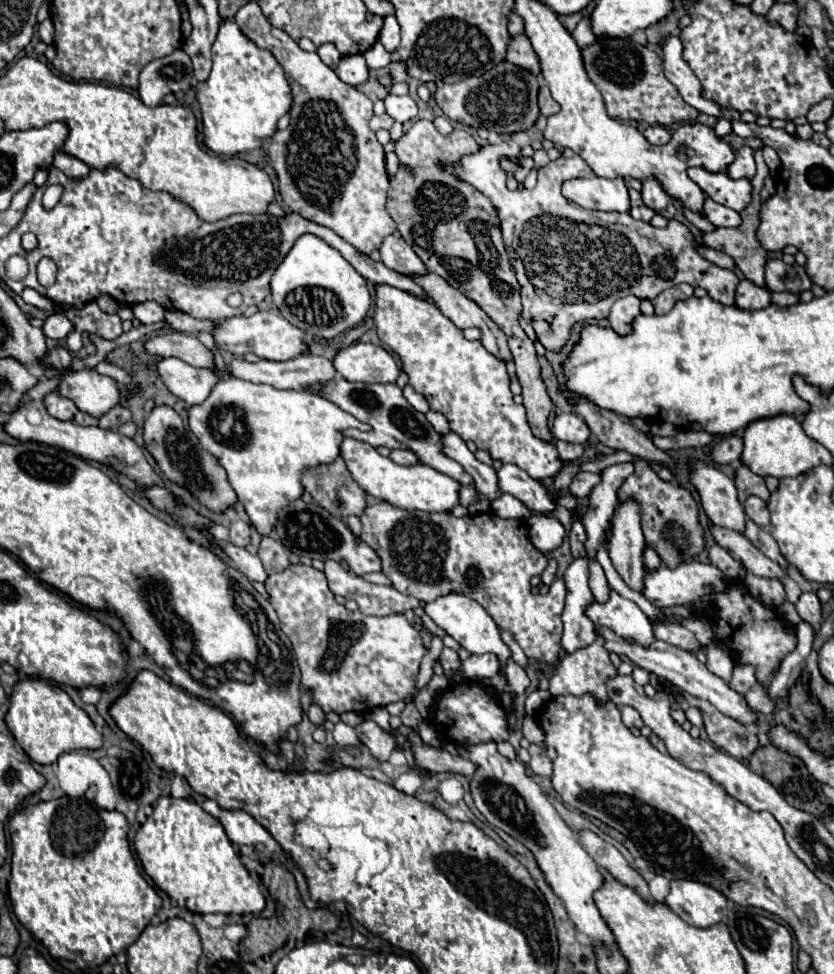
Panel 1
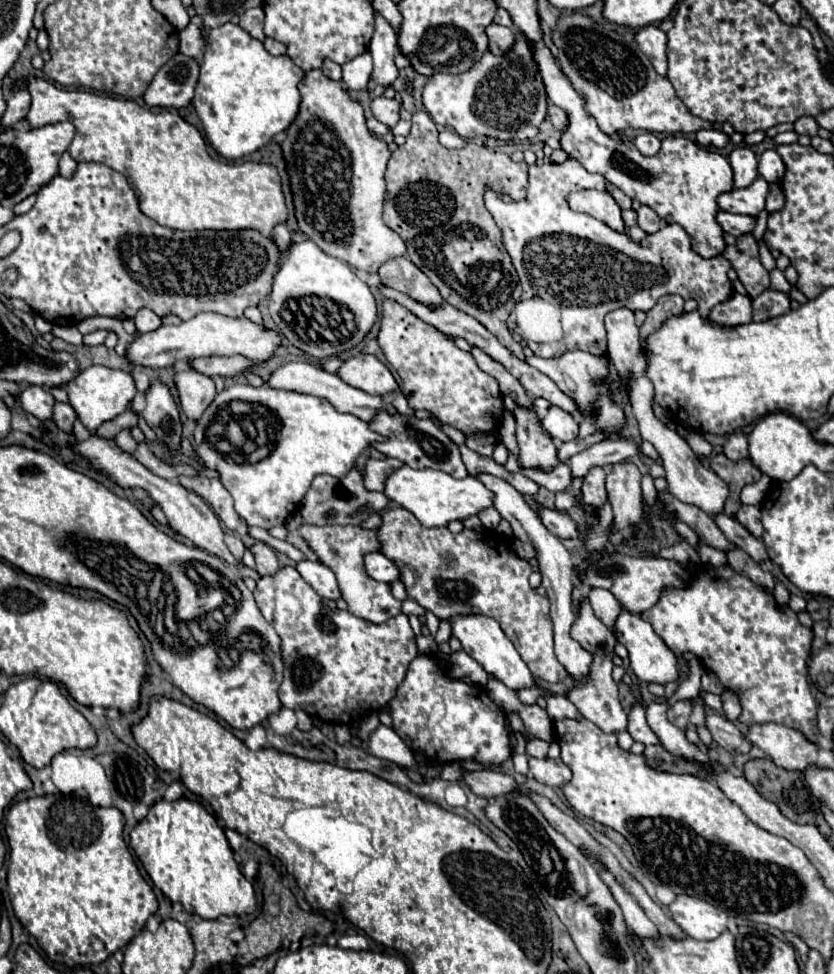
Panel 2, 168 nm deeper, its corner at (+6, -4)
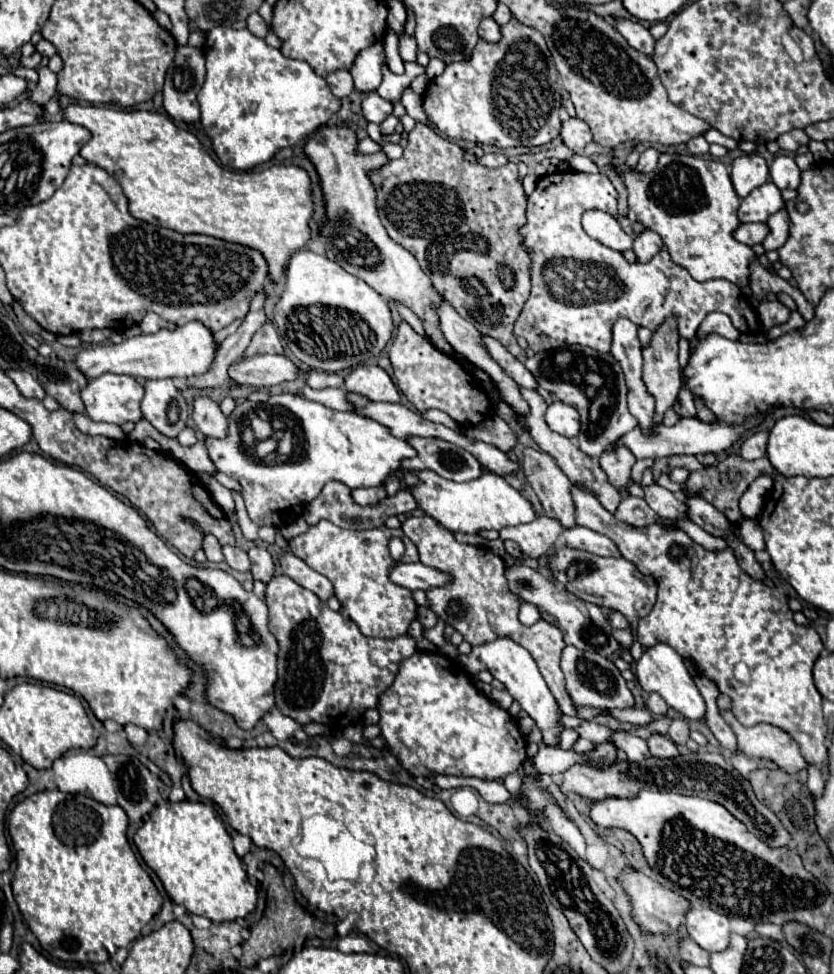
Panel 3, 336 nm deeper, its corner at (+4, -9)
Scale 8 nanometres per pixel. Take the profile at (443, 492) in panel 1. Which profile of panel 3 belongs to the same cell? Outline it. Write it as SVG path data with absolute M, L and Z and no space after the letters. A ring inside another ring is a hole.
M431 470L415 472L415 474L421 478L421 484L411 488L411 494L419 502L419 508L431 518L435 518L449 532L465 532L465 534L479 534L483 530L499 532L501 528L527 524L537 518L533 504L519 490L515 490L505 478L497 474L485 472L481 478L461 484L441 478Z

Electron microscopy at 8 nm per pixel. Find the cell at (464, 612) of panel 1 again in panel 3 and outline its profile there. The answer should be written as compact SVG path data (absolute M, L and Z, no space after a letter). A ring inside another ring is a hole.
M497 638L495 642L475 646L467 656L461 656L461 662L463 662L463 666L467 668L469 674L477 674L481 670L489 670L493 674L493 678L501 680L507 686L509 694L535 720L537 728L543 734L543 744L547 744L547 746L559 746L561 732L565 730L565 726L561 722L559 704L557 704L555 696L551 694L551 690L547 688L547 684L545 684L545 680L543 680L537 664L535 664L535 660L531 658L531 654L523 646L515 644L509 638Z

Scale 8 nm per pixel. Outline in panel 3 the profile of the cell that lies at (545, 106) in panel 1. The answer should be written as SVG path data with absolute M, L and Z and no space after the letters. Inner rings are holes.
M563 114L561 120L563 120L561 138L563 138L565 146L571 148L573 152L581 152L581 150L593 140L589 126L587 126L583 120L571 118L571 116L567 116L567 114Z

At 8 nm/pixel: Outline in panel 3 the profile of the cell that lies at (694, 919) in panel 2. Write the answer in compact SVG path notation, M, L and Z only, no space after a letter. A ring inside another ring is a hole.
M691 908L685 916L685 928L707 952L719 952L729 946L729 918L711 908Z

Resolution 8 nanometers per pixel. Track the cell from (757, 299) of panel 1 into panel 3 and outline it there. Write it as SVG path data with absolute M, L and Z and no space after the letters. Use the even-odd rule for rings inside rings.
M721 312L707 314L707 318L701 322L695 338L689 342L691 350L695 350L695 342L699 342L699 338L705 338L707 334L719 334L719 336L725 336L729 340L737 340L739 338L739 330L731 324L731 318L721 314Z

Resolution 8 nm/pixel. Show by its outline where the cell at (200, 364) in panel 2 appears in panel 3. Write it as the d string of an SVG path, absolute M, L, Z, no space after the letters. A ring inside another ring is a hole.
M261 354L231 364L229 376L235 382L241 382L243 386L263 388L263 386L275 386L287 380L295 380L299 376L299 368L287 356Z

